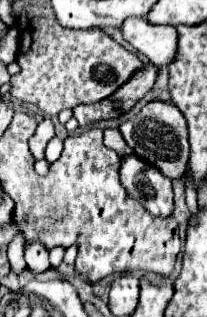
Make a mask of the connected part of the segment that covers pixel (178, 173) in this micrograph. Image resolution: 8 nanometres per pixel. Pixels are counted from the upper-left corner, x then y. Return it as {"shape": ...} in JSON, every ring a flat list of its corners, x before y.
{"shape":[[152,100,134,118,126,120,120,126,120,132,126,140,126,144,134,150,134,154,138,158,146,160,148,164,156,166,164,176,168,176,170,180,184,176,184,172,188,168,190,144,188,144,188,128,186,128,184,114,176,108,176,104]]}

